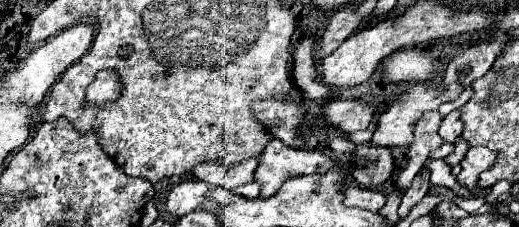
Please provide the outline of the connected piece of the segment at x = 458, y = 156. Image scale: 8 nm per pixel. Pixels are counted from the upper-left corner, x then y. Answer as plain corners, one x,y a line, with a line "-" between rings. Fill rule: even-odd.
457,139
457,141
455,141
455,151
445,159
447,165
455,165
455,163
459,163
459,161
465,157
467,151
469,151
469,143
463,141
463,139

